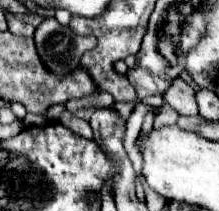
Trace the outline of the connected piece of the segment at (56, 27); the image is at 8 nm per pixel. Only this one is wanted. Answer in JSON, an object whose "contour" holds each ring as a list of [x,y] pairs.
{"contour":[[[45,18],[35,30],[35,46],[43,66],[55,74],[69,74],[79,68],[85,52],[97,46],[95,36],[79,36],[55,18]]]}

